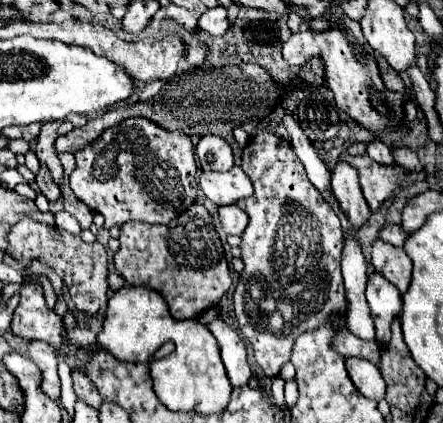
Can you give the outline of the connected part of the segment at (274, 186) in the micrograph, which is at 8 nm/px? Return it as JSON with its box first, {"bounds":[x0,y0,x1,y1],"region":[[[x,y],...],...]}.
{"bounds":[235,132,379,378],"region":[[[259,132],[251,138],[251,142],[243,150],[243,166],[245,174],[253,182],[253,196],[243,198],[237,202],[241,210],[249,216],[249,224],[241,236],[241,260],[245,264],[235,294],[235,316],[239,322],[239,330],[243,338],[247,338],[253,346],[253,354],[261,370],[267,378],[275,378],[283,364],[289,362],[293,344],[297,336],[303,332],[313,332],[323,322],[331,322],[335,334],[331,348],[341,354],[343,358],[357,356],[365,358],[379,366],[379,344],[359,340],[347,328],[341,328],[341,300],[343,296],[343,278],[341,278],[341,256],[343,256],[343,226],[335,210],[323,200],[317,188],[309,182],[305,168],[297,154],[293,152],[291,144],[271,132]]]}

